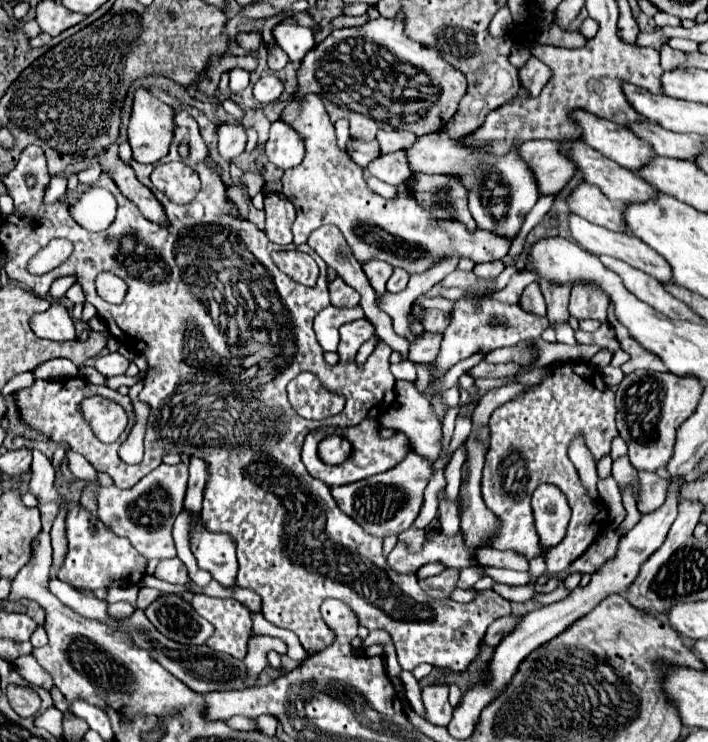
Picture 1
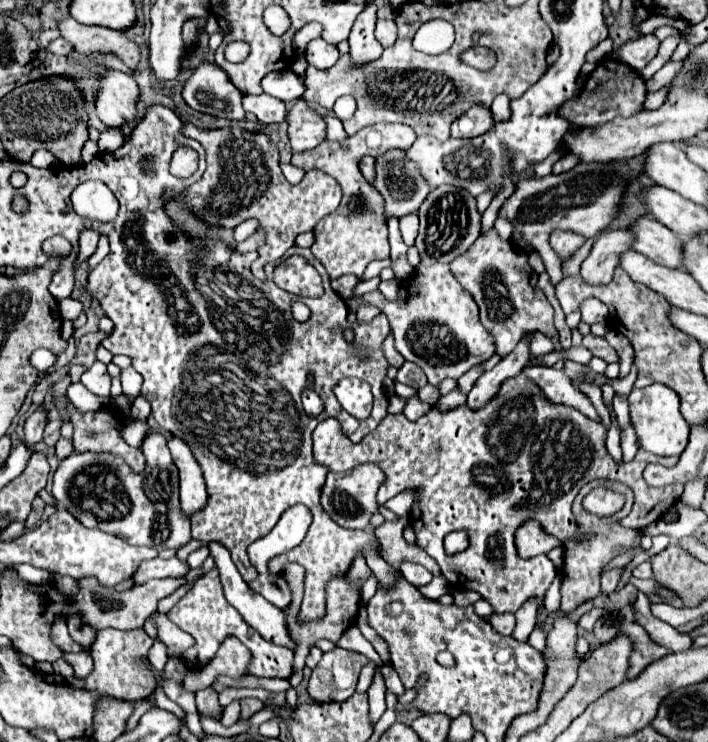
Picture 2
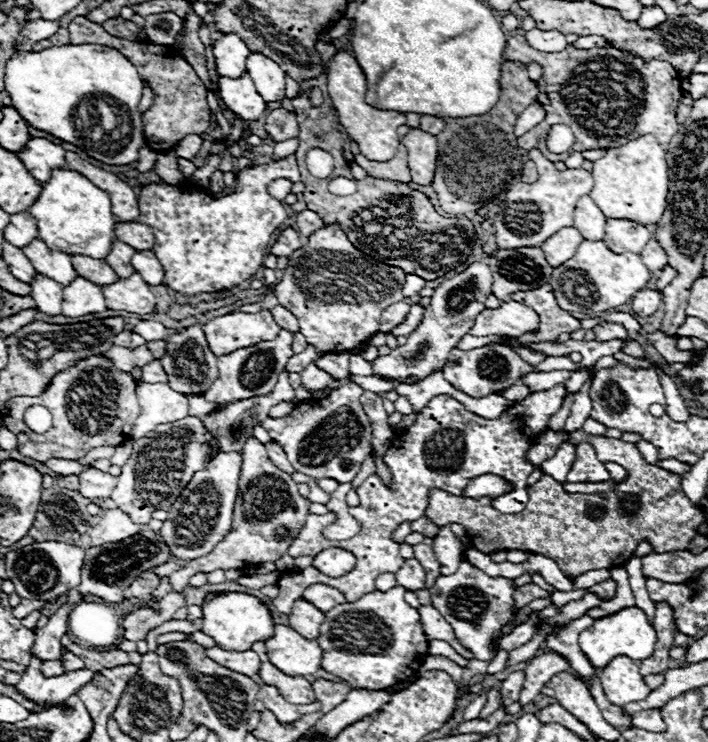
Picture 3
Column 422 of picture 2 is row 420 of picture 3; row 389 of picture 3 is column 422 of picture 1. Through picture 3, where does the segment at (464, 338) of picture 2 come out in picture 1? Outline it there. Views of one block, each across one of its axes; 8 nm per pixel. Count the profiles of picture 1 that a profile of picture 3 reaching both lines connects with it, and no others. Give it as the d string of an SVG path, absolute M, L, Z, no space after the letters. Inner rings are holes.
M430 332L420 334L416 344L410 346L410 356L408 358L412 362L432 362L438 354L440 340L442 340L442 334L430 334Z

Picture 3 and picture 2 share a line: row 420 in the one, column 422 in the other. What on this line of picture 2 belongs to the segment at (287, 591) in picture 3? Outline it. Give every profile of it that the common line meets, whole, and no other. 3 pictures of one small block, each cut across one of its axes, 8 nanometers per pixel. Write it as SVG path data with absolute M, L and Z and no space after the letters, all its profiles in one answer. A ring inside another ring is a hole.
M518 374L518 376L508 378L506 382L502 382L498 394L496 394L486 406L482 406L482 408L478 408L478 410L470 410L470 408L464 404L464 406L458 406L458 408L454 408L454 410L442 412L442 410L438 410L436 406L432 406L422 418L418 418L418 420L414 420L414 422L410 422L404 414L386 416L386 418L376 426L376 430L372 430L368 436L364 436L358 444L352 444L350 440L346 440L346 436L340 432L340 424L338 424L336 420L332 420L332 418L322 420L322 422L318 424L318 428L314 430L314 456L316 456L316 462L320 462L320 464L324 464L328 470L336 470L336 472L356 468L356 466L360 466L360 464L364 464L364 462L374 462L374 464L378 464L384 474L386 474L386 481L382 484L377 493L377 501L381 505L390 500L390 498L394 498L396 494L404 492L404 490L414 490L416 496L414 496L412 512L410 512L410 524L412 524L412 528L414 528L414 532L416 532L416 544L418 544L420 548L424 548L424 550L438 562L438 566L440 566L440 570L442 570L442 576L448 580L448 584L452 584L452 588L458 588L458 590L474 590L474 592L478 592L486 602L490 602L490 606L492 606L492 610L494 610L496 614L498 614L498 612L516 612L526 600L536 598L536 600L538 600L536 626L542 626L542 624L546 622L548 612L544 610L544 594L546 594L546 590L548 590L550 584L542 584L542 564L538 564L538 560L530 560L530 558L524 560L524 558L520 558L518 552L516 552L516 546L514 546L514 532L516 532L516 528L518 528L524 520L528 520L528 518L540 520L542 528L544 528L548 534L552 534L552 536L556 536L556 538L560 538L560 540L564 540L564 538L568 538L568 536L576 536L576 534L578 534L578 526L576 526L576 520L574 520L574 516L572 516L572 502L574 502L578 490L580 490L588 480L612 478L612 480L618 480L618 482L626 482L630 488L634 488L634 508L632 508L628 516L620 521L620 524L626 528L642 530L642 528L646 528L648 524L658 522L658 520L664 516L664 512L670 510L670 508L680 500L680 496L682 496L682 492L684 492L684 486L682 486L682 484L670 484L670 486L664 486L664 488L652 488L652 486L648 486L648 484L644 482L644 478L642 478L642 472L644 472L646 464L658 462L658 464L662 464L662 466L674 466L674 464L678 462L678 456L660 458L660 456L656 456L656 454L650 454L650 452L638 448L638 454L636 454L636 458L634 458L632 462L620 462L620 464L616 464L616 462L612 460L612 456L608 454L608 450L606 450L606 426L604 426L604 424L590 420L588 416L584 416L582 412L578 412L578 410L574 410L574 408L570 408L570 406L554 404L554 402L546 400L546 396L544 396L542 390L538 388L538 384L534 384L534 382L532 382L530 378L526 378L524 374ZM452 530L468 530L468 532L470 532L470 546L468 546L468 550L464 550L464 552L460 552L460 554L454 554L454 556L446 554L446 552L444 552L444 544L442 544L442 542L444 542L444 536L446 536L448 532L452 532Z

